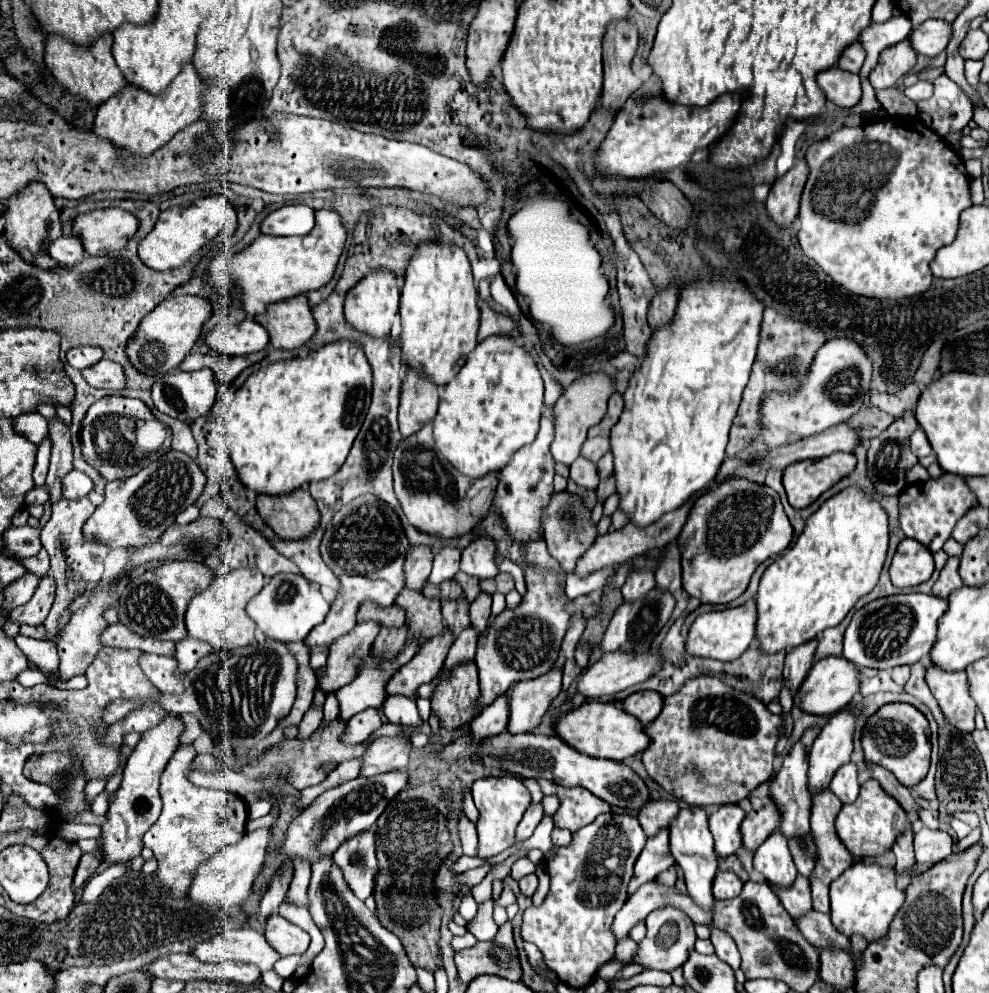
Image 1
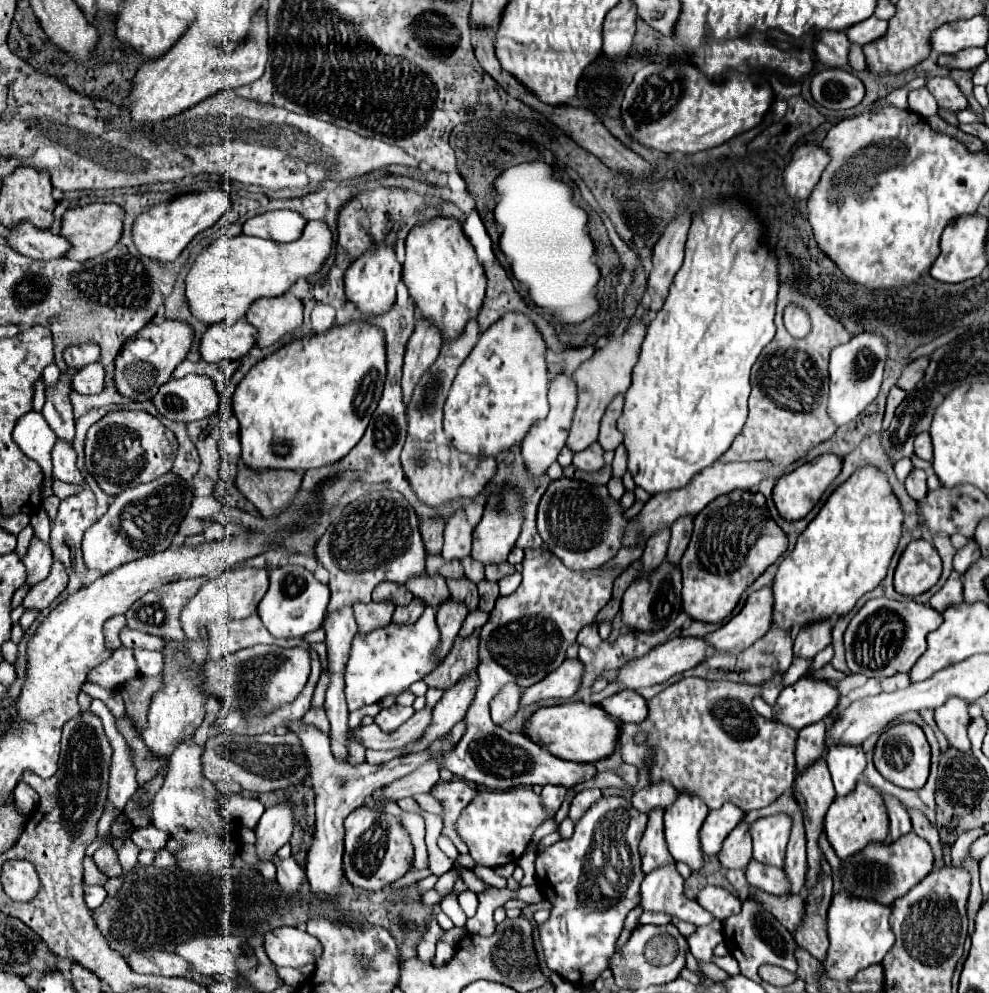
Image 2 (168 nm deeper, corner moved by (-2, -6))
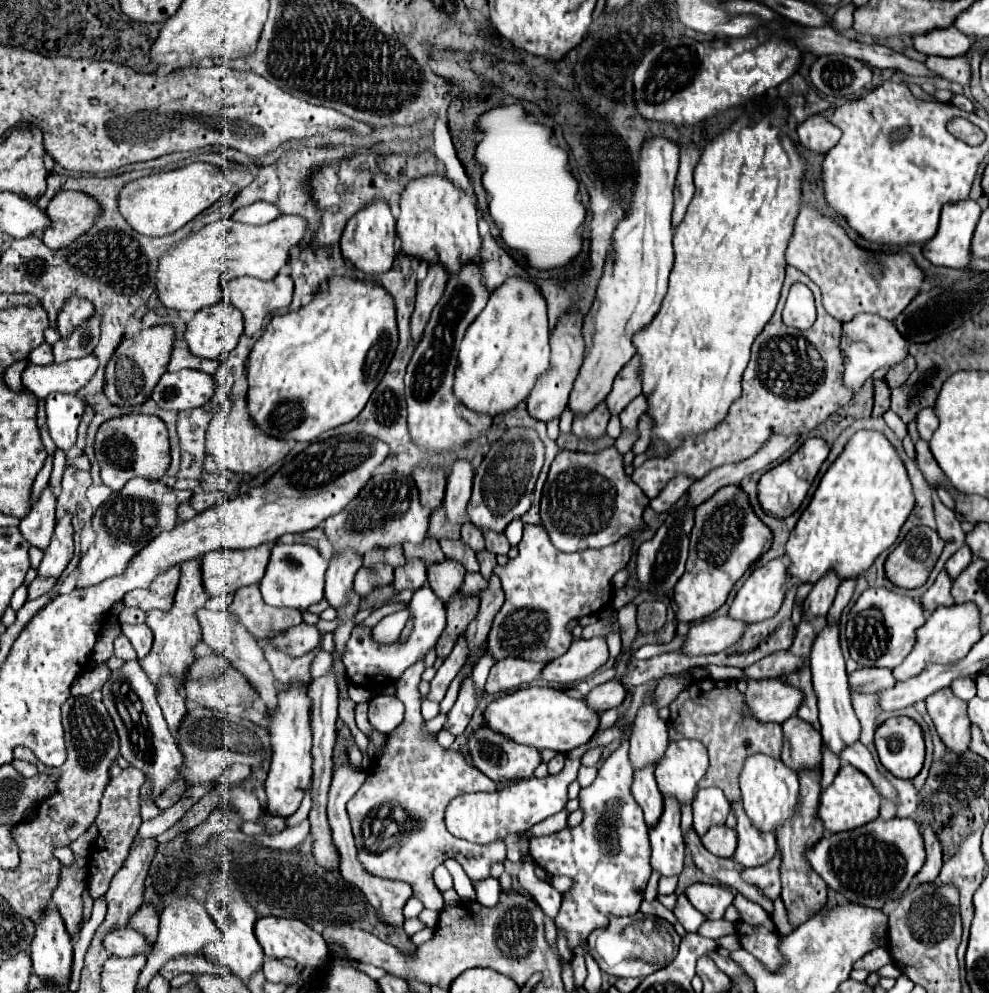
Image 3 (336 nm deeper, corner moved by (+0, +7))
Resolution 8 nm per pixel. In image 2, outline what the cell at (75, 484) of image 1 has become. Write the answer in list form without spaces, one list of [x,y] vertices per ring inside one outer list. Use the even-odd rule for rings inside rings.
[[[57,440],[53,448],[53,478],[65,484],[83,484],[83,476],[75,466],[75,450],[63,440]]]

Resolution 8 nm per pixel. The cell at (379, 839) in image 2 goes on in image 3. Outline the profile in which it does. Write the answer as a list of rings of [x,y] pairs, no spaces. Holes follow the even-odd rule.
[[[417,661],[417,665],[405,669],[397,683],[393,683],[395,697],[405,705],[405,719],[389,733],[383,757],[371,761],[371,773],[361,789],[349,799],[347,813],[359,849],[359,861],[365,869],[377,877],[409,883],[413,895],[425,905],[425,909],[437,911],[443,907],[443,895],[433,883],[435,867],[450,857],[460,863],[472,882],[485,879],[489,877],[489,867],[493,863],[505,861],[505,843],[495,841],[493,845],[473,845],[455,839],[445,829],[443,817],[453,797],[469,791],[497,791],[497,783],[485,777],[475,765],[469,765],[459,751],[443,749],[435,735],[423,729],[425,719],[421,717],[419,693],[423,671],[425,663]]]

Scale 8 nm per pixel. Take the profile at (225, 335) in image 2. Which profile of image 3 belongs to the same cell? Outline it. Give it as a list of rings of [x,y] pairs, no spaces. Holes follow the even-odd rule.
[[[227,299],[215,303],[213,307],[205,307],[195,313],[195,317],[187,323],[185,341],[189,345],[189,351],[201,359],[217,359],[221,353],[231,351],[239,337],[243,335],[243,315],[239,309],[235,309]]]

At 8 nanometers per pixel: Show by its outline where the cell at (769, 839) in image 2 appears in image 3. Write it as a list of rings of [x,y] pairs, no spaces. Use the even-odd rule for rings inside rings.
[[[761,753],[747,757],[741,769],[739,787],[745,813],[761,831],[775,831],[777,825],[781,825],[793,815],[793,807],[797,803],[797,793],[799,793],[799,781],[797,773],[793,773],[781,759],[765,757]]]

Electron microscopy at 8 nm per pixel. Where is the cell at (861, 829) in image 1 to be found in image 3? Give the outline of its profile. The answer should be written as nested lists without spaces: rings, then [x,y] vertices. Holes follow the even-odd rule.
[[[841,765],[841,769],[837,771],[833,783],[821,793],[821,799],[819,799],[819,817],[821,817],[821,823],[825,825],[827,831],[831,833],[839,833],[839,831],[847,831],[847,829],[855,829],[859,825],[865,825],[873,819],[877,819],[879,815],[879,803],[881,803],[881,797],[879,793],[873,789],[871,781],[859,771],[855,769],[853,765]]]

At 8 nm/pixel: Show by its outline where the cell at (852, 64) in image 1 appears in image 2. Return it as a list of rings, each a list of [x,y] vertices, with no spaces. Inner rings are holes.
[[[821,32],[819,42],[815,42],[815,54],[821,64],[839,68],[849,64],[851,42],[845,32]]]

